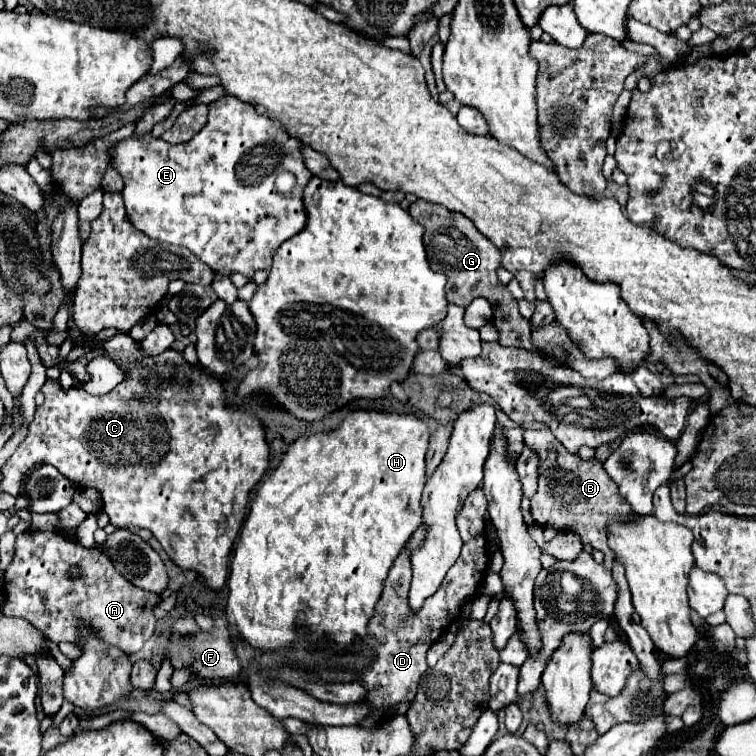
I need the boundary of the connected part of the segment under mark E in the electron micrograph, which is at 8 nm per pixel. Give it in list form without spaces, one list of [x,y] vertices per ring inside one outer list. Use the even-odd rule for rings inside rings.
[[[225,95],[209,105],[207,125],[191,141],[167,145],[151,135],[145,135],[143,139],[129,137],[111,149],[111,165],[123,175],[125,209],[135,229],[151,239],[189,247],[217,275],[241,273],[251,279],[255,271],[271,267],[273,253],[281,241],[291,239],[307,225],[303,189],[309,183],[311,173],[303,163],[301,145],[303,143],[297,141],[297,137],[291,137],[279,121],[259,115],[253,105],[233,95]],[[279,171],[295,175],[297,183],[291,193],[279,193],[275,189]]]

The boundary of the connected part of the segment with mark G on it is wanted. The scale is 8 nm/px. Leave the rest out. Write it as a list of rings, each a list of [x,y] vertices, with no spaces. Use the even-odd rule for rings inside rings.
[[[421,199],[411,203],[409,213],[415,221],[419,221],[425,227],[423,241],[425,241],[427,259],[429,259],[431,267],[435,271],[445,271],[449,275],[447,301],[455,303],[459,307],[467,307],[473,299],[485,297],[491,303],[491,309],[493,309],[491,323],[499,331],[497,343],[527,349],[527,351],[533,351],[533,353],[545,357],[531,343],[531,327],[529,327],[529,321],[521,317],[519,307],[517,307],[517,299],[497,279],[497,269],[501,267],[499,249],[491,241],[487,241],[485,235],[479,233],[479,229],[473,225],[473,221],[469,221],[465,215],[451,213],[441,205],[427,203],[427,201],[421,201]]]

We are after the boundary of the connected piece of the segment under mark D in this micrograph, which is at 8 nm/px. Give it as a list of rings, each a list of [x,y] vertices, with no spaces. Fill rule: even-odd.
[[[475,489],[469,495],[469,501],[465,501],[465,509],[459,515],[459,531],[463,537],[463,553],[457,559],[457,563],[449,569],[441,589],[429,597],[419,613],[409,613],[409,581],[411,581],[411,565],[409,565],[409,549],[413,545],[421,545],[421,537],[425,537],[425,529],[419,527],[417,535],[411,537],[409,545],[401,551],[401,557],[393,563],[393,569],[389,571],[389,577],[385,581],[383,595],[377,603],[375,617],[369,623],[367,635],[359,641],[355,641],[351,651],[375,651],[373,665],[363,671],[359,677],[361,683],[369,687],[369,693],[365,697],[367,705],[373,705],[373,713],[361,721],[361,725],[377,725],[385,717],[381,717],[381,709],[385,705],[395,705],[397,701],[413,701],[419,679],[427,671],[425,655],[433,641],[437,641],[441,635],[445,635],[451,621],[455,621],[461,615],[461,607],[473,599],[477,587],[481,585],[485,571],[487,571],[487,541],[485,541],[485,519],[487,519],[487,505],[485,495],[481,489]]]

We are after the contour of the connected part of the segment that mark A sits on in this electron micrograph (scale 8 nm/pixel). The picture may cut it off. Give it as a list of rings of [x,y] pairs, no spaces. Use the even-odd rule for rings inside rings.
[[[25,531],[17,535],[15,543],[15,557],[11,565],[5,571],[5,591],[7,591],[7,603],[3,605],[1,613],[7,617],[23,617],[27,619],[33,627],[41,629],[53,643],[61,641],[79,641],[79,627],[89,625],[101,641],[121,649],[127,655],[137,653],[143,643],[153,635],[155,629],[155,617],[153,617],[153,607],[161,601],[159,595],[147,593],[143,589],[135,589],[117,569],[113,563],[101,555],[97,549],[83,549],[77,541],[71,541],[63,537],[59,531],[47,533],[47,531]],[[69,567],[79,567],[81,575],[77,579],[71,579]]]

